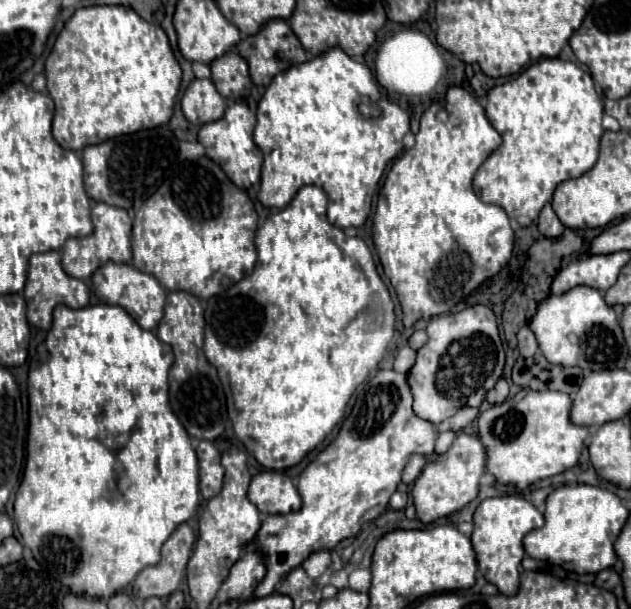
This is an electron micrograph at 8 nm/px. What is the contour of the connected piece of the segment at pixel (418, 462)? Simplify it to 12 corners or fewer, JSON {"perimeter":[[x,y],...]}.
{"perimeter":[[414,455],[405,466],[401,481],[411,485],[427,464],[426,456]]}

